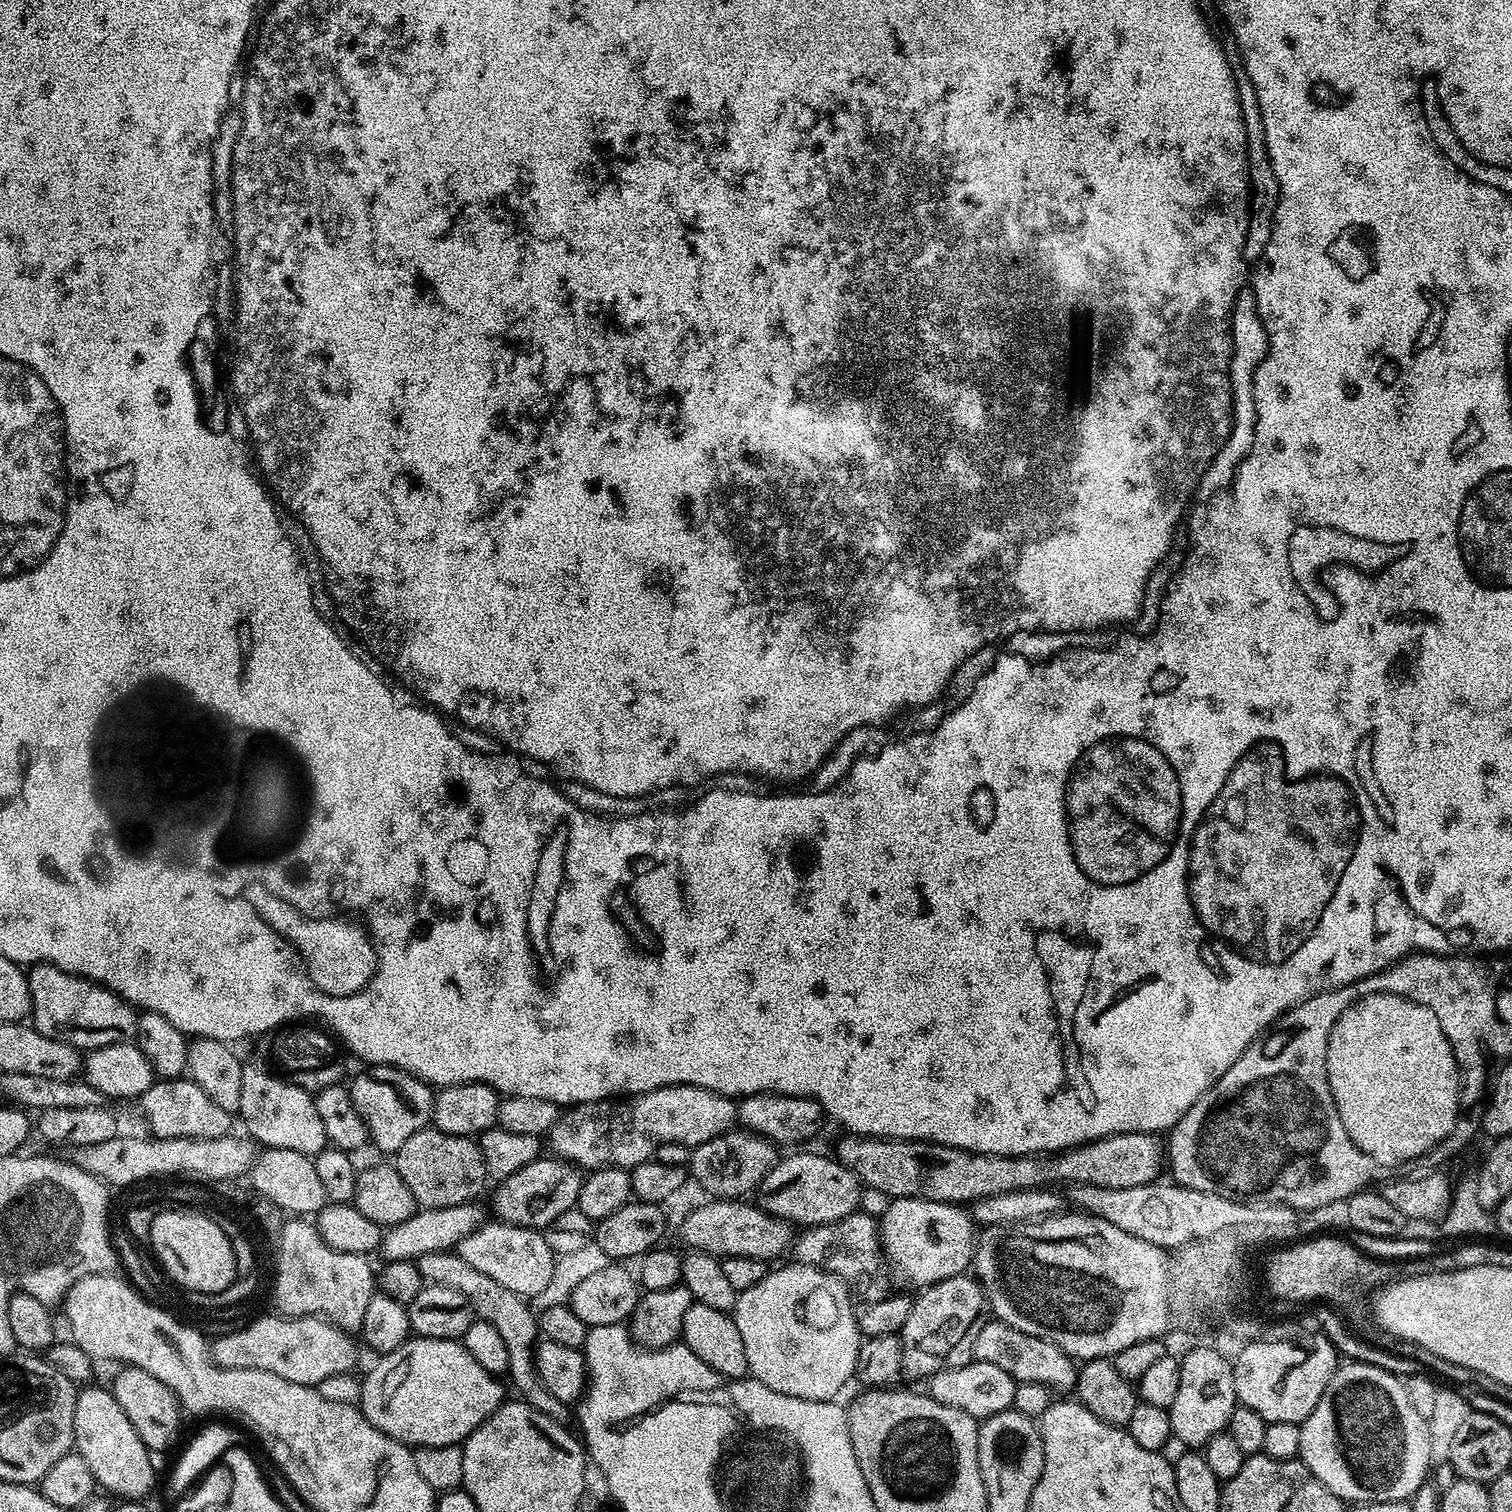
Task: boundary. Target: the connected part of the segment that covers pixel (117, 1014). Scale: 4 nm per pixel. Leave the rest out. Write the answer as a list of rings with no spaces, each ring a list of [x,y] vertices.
[[[34,964],[27,969],[28,989],[32,992],[30,1024],[46,1038],[65,1040],[81,1050],[123,1044],[136,1035],[136,1017],[132,1005],[101,984],[75,976],[53,964]]]

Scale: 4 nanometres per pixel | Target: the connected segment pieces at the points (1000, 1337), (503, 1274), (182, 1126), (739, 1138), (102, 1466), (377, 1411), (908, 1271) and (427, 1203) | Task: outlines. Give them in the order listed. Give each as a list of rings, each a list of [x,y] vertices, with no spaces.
[[[995,1318],[989,1319],[982,1330],[978,1330],[978,1338],[974,1338],[972,1359],[990,1362],[1006,1370],[1006,1374],[1013,1376],[1017,1384],[1041,1384],[1056,1394],[1071,1393],[1076,1386],[1077,1361],[1054,1346],[1054,1342],[1046,1342],[1022,1330],[1014,1330],[1014,1326],[1003,1324]]]
[[[485,1222],[466,1238],[462,1238],[454,1251],[465,1262],[470,1262],[474,1270],[487,1274],[494,1278],[494,1282],[506,1286],[506,1290],[514,1290],[514,1294],[525,1298],[542,1295],[556,1276],[557,1257],[550,1250],[543,1231],[535,1228],[523,1228],[503,1222]]]
[[[160,1078],[138,1098],[138,1105],[144,1111],[147,1131],[157,1140],[162,1138],[222,1138],[233,1131],[233,1113],[222,1110],[202,1086],[190,1078]]]
[[[729,1130],[710,1138],[710,1142],[697,1144],[688,1157],[686,1168],[691,1179],[693,1176],[697,1186],[717,1200],[739,1200],[747,1197],[747,1192],[755,1193],[778,1159],[777,1145],[765,1136],[747,1130],[736,1131]]]
[[[84,1386],[77,1391],[74,1406],[74,1451],[86,1458],[90,1474],[105,1493],[128,1502],[140,1502],[156,1484],[156,1468],[152,1465],[153,1453],[138,1438],[138,1430],[130,1426],[122,1406],[107,1387]]]
[[[425,1336],[409,1338],[405,1344],[398,1346],[398,1350],[385,1352],[377,1360],[380,1361],[365,1376],[362,1376],[360,1380],[360,1403],[358,1407],[363,1412],[364,1417],[375,1428],[382,1430],[382,1434],[394,1438],[399,1444],[407,1444],[413,1449],[425,1448],[426,1446],[463,1445],[465,1438],[474,1430],[478,1430],[478,1426],[482,1426],[482,1422],[486,1422],[486,1418],[490,1418],[490,1414],[494,1414],[494,1410],[498,1410],[506,1400],[504,1388],[500,1385],[501,1381],[486,1370],[482,1370],[482,1366],[478,1366],[478,1362],[474,1362],[473,1356],[468,1353],[460,1340],[435,1340],[434,1338],[426,1338]]]
[[[897,1196],[889,1199],[888,1209],[879,1217],[878,1231],[880,1246],[895,1283],[897,1280],[900,1284],[913,1284],[913,1289],[919,1290],[946,1278],[963,1276],[972,1267],[978,1228],[959,1204]]]
[[[434,1126],[418,1130],[418,1134],[410,1134],[410,1138],[406,1138],[406,1142],[402,1142],[400,1149],[394,1153],[394,1166],[398,1174],[402,1174],[402,1182],[410,1186],[410,1194],[414,1194],[420,1208],[449,1208],[459,1204],[471,1204],[483,1190],[484,1183],[489,1183],[490,1180],[482,1150],[473,1137],[446,1134]]]

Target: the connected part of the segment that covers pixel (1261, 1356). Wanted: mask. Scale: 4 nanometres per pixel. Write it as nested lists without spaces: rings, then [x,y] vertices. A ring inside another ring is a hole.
[[[1323,1331],[1296,1341],[1254,1342],[1238,1354],[1232,1365],[1236,1398],[1239,1403],[1250,1406],[1250,1410],[1262,1414],[1269,1424],[1294,1422],[1301,1425],[1314,1406],[1318,1406],[1337,1367],[1337,1350]]]

